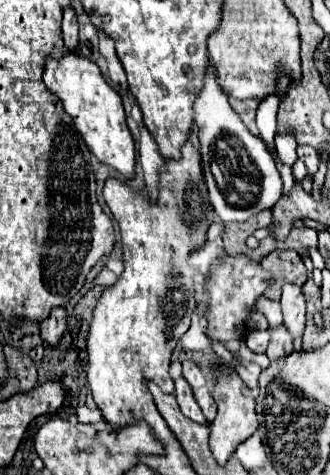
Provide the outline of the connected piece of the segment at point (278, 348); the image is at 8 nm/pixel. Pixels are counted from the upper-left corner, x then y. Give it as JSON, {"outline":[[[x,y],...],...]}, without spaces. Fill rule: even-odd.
{"outline":[[[281,323],[279,327],[269,329],[269,331],[271,331],[271,341],[269,341],[269,347],[267,347],[265,355],[267,355],[271,361],[275,361],[275,359],[283,357],[285,353],[293,351],[293,339],[291,339],[291,335],[289,335],[285,323]]]}

